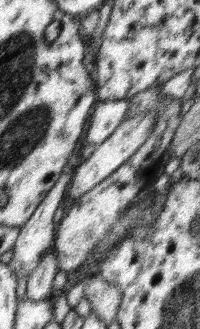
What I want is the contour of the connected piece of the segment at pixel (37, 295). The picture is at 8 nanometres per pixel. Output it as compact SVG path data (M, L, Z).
M54 243L46 249L46 253L37 265L37 269L27 280L26 297L31 301L39 301L54 298L53 281L56 274L59 272L58 257L55 255L55 250L52 250Z

